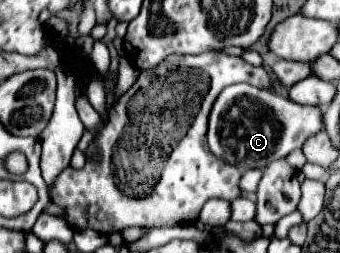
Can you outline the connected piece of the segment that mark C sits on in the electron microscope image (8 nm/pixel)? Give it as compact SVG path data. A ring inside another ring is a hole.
M232 84L220 92L212 106L208 146L216 156L240 170L262 170L270 162L282 160L292 150L302 148L308 136L318 132L322 132L322 110L318 106L302 106L252 84Z

